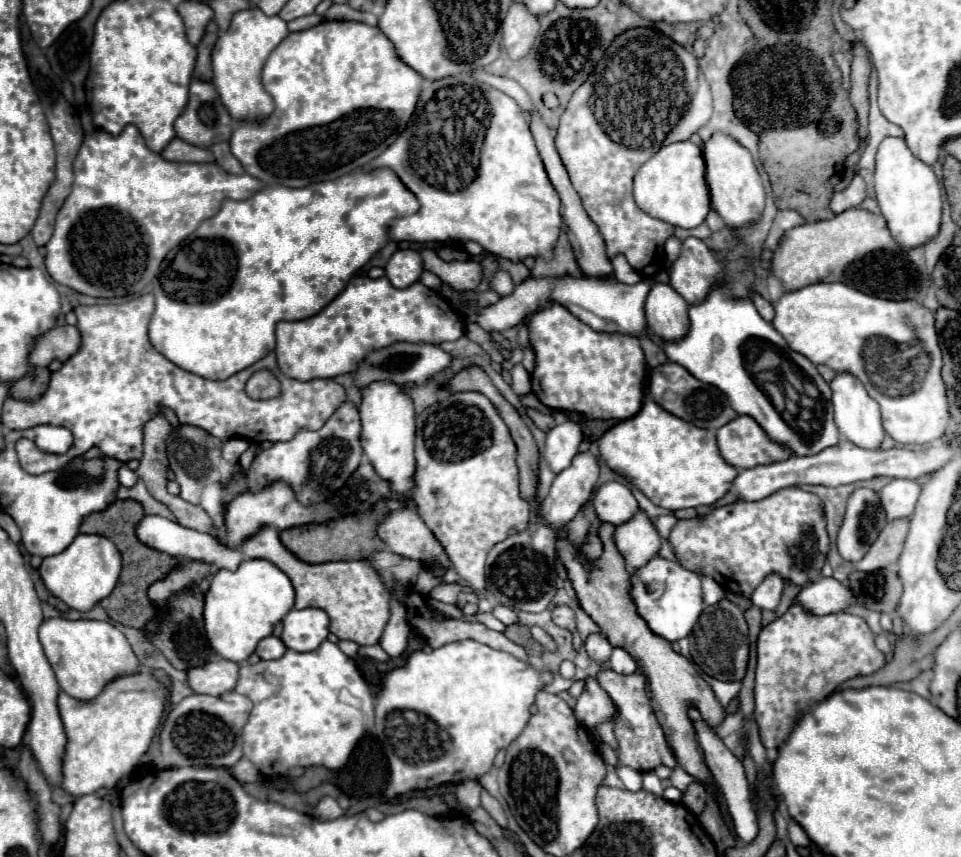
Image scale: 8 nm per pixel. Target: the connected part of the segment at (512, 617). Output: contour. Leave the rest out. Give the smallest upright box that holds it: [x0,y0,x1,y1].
[492,606,518,626]

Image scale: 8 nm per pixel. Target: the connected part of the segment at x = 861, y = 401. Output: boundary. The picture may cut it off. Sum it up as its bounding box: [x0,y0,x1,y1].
[830,374,886,450]

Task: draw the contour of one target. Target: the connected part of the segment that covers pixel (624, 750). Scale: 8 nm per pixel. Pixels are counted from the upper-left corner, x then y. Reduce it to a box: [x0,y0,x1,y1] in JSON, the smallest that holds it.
[598,670,676,772]

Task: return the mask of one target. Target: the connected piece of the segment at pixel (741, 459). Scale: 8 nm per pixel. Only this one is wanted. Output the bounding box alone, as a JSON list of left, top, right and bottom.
[716,416,790,468]

